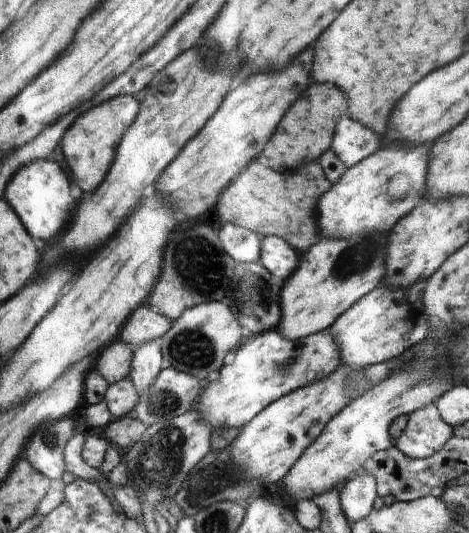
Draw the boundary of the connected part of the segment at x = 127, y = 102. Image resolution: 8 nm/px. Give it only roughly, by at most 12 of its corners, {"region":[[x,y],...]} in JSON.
{"region":[[133,95],[80,116],[63,139],[74,181],[108,179],[142,104]]}

